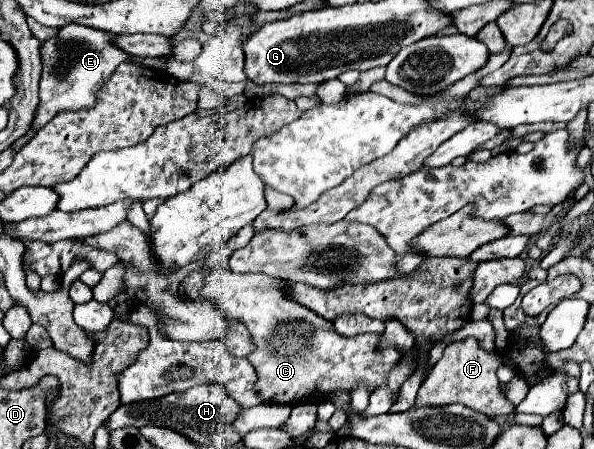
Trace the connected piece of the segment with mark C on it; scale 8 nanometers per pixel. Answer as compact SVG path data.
M215 269L203 275L199 299L215 301L227 317L235 317L251 333L255 349L247 359L255 367L255 393L263 403L301 405L309 403L309 399L325 401L327 393L335 393L335 389L351 391L359 381L373 391L387 385L389 371L401 361L401 353L397 353L395 347L379 351L383 333L361 333L351 339L339 335L333 329L333 321L311 313L311 309L299 305L289 295L289 281L285 279Z

